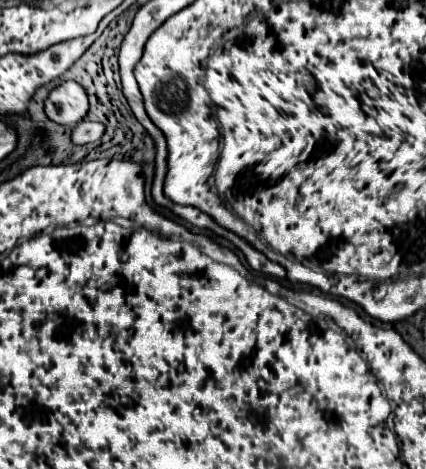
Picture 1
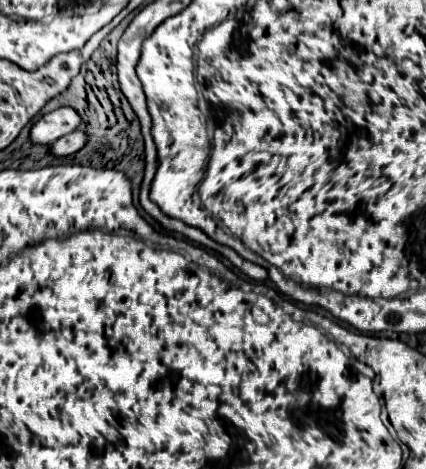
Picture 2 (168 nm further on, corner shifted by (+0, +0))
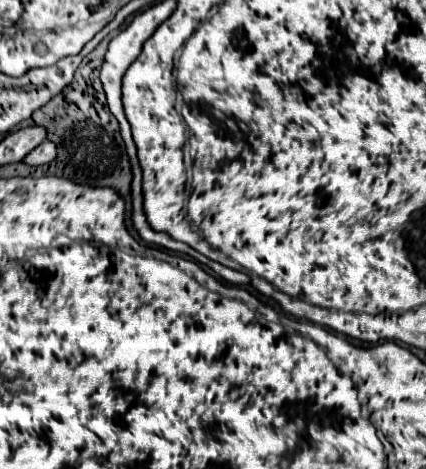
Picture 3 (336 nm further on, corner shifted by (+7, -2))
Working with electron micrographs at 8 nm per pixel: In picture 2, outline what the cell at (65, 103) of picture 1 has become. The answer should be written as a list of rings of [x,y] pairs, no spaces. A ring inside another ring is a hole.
[[[58,108],[50,114],[44,114],[32,128],[30,128],[30,142],[32,144],[52,144],[54,140],[70,134],[80,124],[80,116],[72,108]]]

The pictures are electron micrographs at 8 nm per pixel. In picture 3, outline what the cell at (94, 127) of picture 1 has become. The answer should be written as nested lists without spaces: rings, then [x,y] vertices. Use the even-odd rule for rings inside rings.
[[[45,140],[41,146],[37,146],[25,156],[25,162],[31,166],[41,166],[53,162],[55,158],[57,158],[57,146],[51,140]]]

